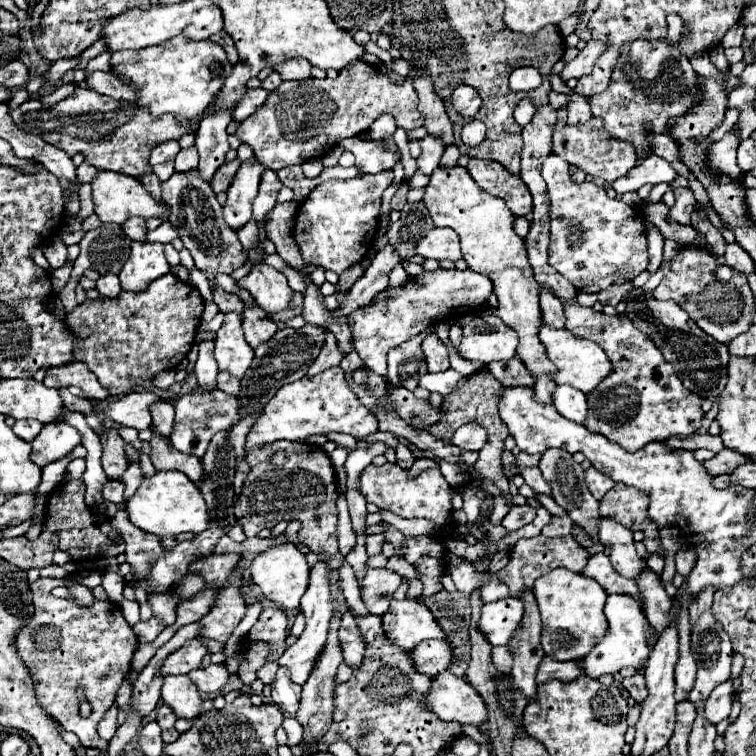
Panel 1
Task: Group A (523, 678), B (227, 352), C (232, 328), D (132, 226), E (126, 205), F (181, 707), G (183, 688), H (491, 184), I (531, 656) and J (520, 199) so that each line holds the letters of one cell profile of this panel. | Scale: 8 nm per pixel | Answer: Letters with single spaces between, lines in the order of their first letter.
A I
B C
D
E
F G
H J

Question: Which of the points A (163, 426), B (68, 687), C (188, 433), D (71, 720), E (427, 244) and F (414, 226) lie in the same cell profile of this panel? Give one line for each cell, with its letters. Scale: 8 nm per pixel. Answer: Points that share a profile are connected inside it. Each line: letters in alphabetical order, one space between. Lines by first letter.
A
B D
C
E
F

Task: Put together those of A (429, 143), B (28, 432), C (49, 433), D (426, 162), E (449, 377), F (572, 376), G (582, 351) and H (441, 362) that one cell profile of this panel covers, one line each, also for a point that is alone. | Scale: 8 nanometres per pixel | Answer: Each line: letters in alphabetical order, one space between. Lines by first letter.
A D
B
C
E
F G
H

